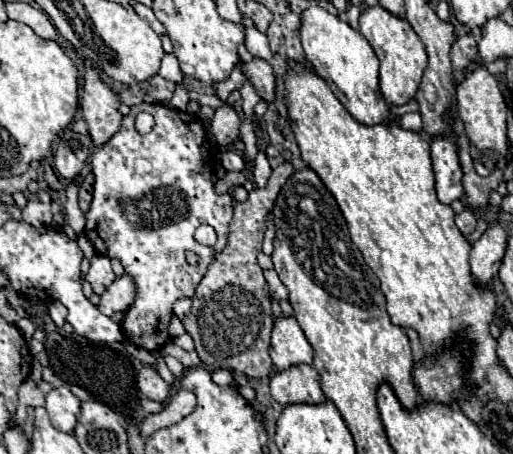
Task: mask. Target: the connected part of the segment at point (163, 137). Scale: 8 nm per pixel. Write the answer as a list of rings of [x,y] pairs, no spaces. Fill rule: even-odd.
[[[160,103],[132,107],[120,131],[92,153],[90,165],[96,181],[84,235],[96,253],[118,259],[132,277],[136,301],[126,311],[122,329],[134,345],[156,351],[170,339],[168,323],[172,303],[178,297],[194,295],[208,263],[226,247],[232,197],[228,193],[222,197],[214,195],[214,187],[208,181],[212,161],[202,119]],[[142,111],[150,113],[156,121],[154,129],[146,135],[134,127],[134,119]],[[202,223],[210,223],[216,229],[216,245],[204,247],[194,241],[194,231]],[[186,251],[198,255],[198,265],[186,261]]]

